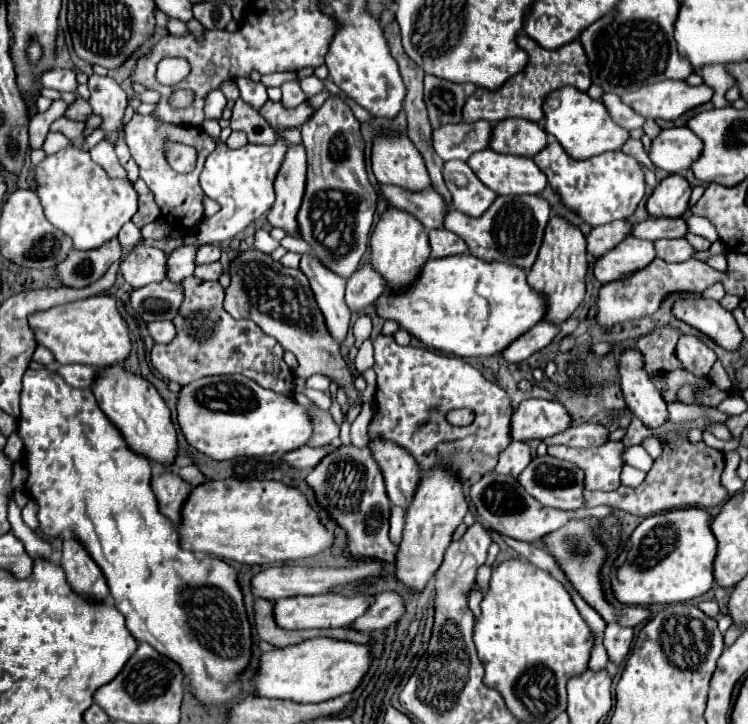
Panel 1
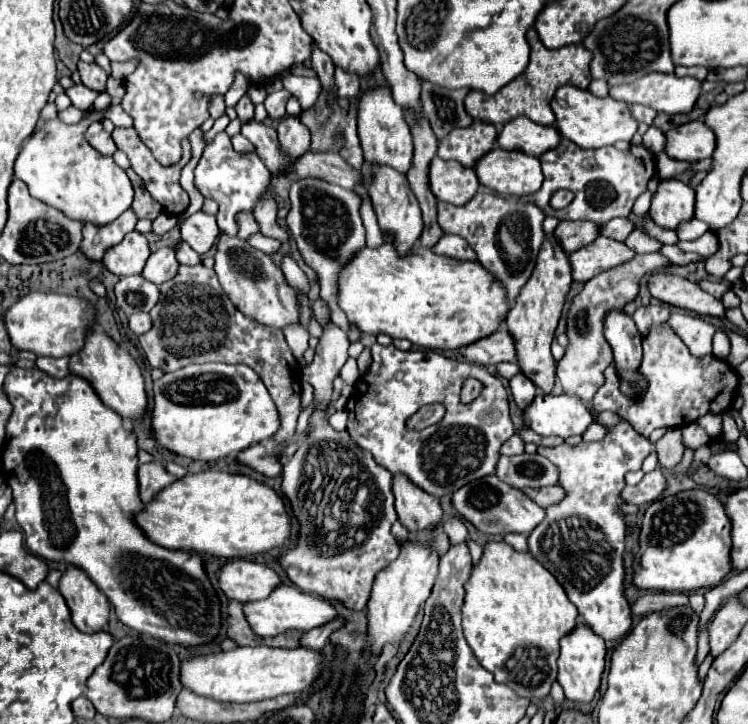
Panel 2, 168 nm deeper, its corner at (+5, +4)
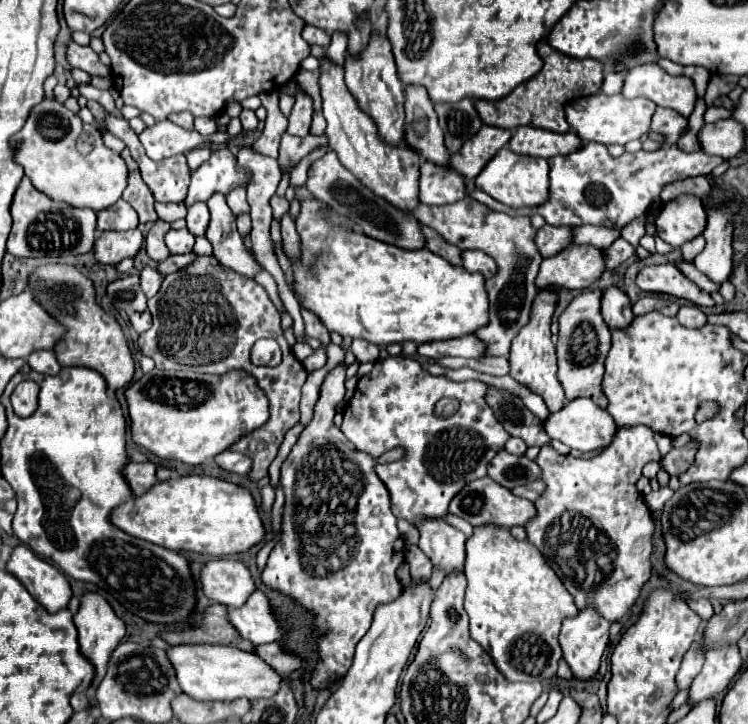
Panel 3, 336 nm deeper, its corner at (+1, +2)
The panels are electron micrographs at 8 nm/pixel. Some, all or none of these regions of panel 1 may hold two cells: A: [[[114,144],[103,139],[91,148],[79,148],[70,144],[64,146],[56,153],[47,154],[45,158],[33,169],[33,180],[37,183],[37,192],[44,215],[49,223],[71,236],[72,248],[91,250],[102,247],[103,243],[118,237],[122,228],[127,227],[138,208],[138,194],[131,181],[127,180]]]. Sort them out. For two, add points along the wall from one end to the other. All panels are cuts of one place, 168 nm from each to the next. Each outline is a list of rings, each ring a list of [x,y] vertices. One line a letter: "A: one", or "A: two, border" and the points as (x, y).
A: two, border (88, 149), (90, 158), (110, 176), (125, 178)

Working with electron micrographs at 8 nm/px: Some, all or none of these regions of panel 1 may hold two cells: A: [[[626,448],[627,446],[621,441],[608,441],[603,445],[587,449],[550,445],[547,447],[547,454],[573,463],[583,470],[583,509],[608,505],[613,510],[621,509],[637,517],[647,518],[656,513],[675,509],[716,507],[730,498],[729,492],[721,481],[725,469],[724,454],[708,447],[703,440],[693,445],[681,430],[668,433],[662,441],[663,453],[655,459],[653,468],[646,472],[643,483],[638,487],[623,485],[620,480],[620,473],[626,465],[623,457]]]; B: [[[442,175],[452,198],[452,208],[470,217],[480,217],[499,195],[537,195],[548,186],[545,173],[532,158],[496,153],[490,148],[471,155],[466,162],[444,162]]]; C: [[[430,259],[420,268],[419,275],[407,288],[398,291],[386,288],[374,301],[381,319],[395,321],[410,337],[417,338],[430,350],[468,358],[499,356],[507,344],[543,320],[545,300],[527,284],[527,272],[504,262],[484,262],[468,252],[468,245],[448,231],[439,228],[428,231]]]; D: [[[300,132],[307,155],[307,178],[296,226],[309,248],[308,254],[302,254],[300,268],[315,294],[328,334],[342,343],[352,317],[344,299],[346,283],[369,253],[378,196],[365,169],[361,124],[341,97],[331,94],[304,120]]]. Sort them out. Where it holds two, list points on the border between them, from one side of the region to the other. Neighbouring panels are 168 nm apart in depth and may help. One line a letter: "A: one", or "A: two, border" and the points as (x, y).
A: two, border (622, 484), (607, 491), (584, 489)
B: two, border (466, 161), (474, 174), (498, 195)
C: two, border (467, 252), (448, 256), (430, 258)
D: two, border (309, 253), (333, 273), (346, 280)

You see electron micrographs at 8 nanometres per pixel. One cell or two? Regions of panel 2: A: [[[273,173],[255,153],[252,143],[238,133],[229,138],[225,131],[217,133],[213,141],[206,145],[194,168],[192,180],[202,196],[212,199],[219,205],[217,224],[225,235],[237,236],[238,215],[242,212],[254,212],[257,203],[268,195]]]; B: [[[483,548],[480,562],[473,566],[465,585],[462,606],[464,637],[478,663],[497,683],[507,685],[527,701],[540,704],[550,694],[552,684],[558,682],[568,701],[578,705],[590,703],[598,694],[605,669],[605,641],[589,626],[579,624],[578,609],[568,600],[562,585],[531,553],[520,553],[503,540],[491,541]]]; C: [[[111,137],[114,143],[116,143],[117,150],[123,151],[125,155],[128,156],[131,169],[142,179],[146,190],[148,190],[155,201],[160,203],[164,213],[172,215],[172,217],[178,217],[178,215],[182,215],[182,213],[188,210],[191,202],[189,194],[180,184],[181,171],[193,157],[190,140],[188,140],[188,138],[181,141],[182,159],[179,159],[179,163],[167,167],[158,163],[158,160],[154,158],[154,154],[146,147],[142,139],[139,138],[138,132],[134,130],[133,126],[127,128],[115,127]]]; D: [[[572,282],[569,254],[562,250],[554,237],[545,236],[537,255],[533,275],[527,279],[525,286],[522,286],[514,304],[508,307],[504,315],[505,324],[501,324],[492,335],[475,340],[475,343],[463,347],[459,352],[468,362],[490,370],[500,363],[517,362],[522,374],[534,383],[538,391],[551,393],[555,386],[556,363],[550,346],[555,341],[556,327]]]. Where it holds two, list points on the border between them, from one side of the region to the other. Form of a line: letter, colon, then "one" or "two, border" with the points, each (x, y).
A: two, border (231, 138), (231, 145), (235, 150), (254, 152)
B: two, border (578, 623), (559, 641), (559, 654), (556, 660), (557, 681)
C: one
D: two, border (505, 324), (513, 337), (517, 361)

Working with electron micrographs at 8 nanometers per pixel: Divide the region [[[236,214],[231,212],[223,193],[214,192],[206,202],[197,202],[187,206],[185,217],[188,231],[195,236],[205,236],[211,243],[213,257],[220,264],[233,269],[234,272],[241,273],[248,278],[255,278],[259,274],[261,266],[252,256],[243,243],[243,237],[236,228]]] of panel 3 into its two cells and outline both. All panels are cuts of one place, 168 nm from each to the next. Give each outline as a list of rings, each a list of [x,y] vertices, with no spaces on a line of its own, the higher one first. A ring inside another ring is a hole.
[[[214,192],[206,205],[210,212],[210,221],[205,237],[212,245],[213,257],[234,272],[255,278],[261,266],[246,250],[243,237],[236,228],[236,214],[231,212],[223,193]]]
[[[197,202],[187,206],[185,217],[188,231],[195,236],[205,236],[210,221],[210,212],[206,202]]]

